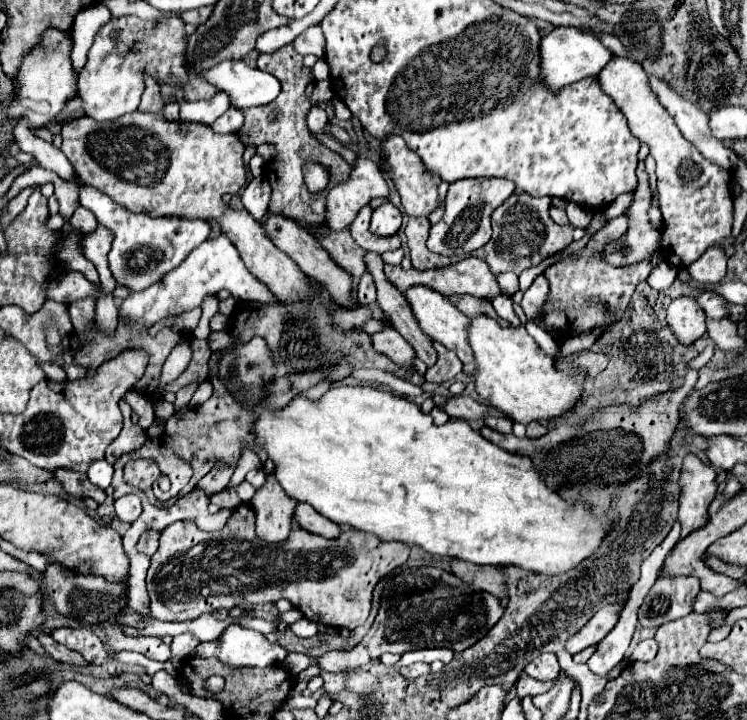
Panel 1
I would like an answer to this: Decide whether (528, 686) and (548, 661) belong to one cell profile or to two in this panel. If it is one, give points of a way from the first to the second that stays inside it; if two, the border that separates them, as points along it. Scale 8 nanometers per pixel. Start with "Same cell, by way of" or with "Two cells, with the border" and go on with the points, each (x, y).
Two cells, with the border (524, 672), (527, 675), (529, 675), (529, 677), (532, 677), (533, 679), (539, 681), (557, 681)

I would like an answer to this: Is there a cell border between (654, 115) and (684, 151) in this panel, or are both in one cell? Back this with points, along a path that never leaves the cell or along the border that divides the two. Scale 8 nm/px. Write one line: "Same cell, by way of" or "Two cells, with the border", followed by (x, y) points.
Same cell, by way of (665, 137)

